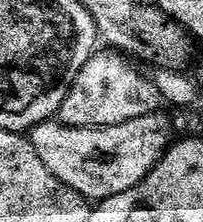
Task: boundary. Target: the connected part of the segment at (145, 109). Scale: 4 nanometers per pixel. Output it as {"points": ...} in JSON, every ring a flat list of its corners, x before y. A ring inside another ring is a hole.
{"points":[[117,52,95,53,76,76,60,111,60,121,71,128,101,128,124,124,140,116,159,113,164,99,153,77,141,74,133,61]]}

